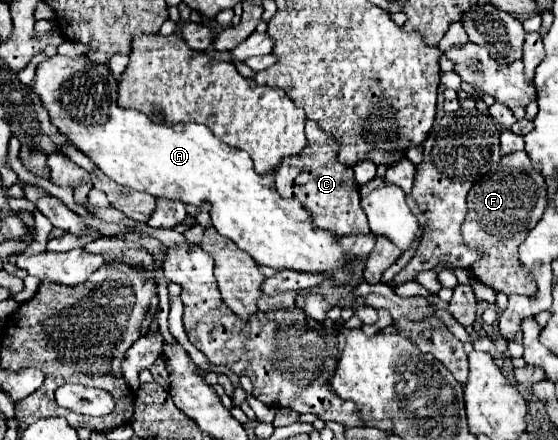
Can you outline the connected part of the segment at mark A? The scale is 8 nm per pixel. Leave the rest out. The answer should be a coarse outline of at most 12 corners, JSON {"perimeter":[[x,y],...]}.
{"perimeter":[[46,57],[50,121],[116,183],[212,205],[258,265],[346,285],[336,237],[200,123],[120,109],[108,65]]}

